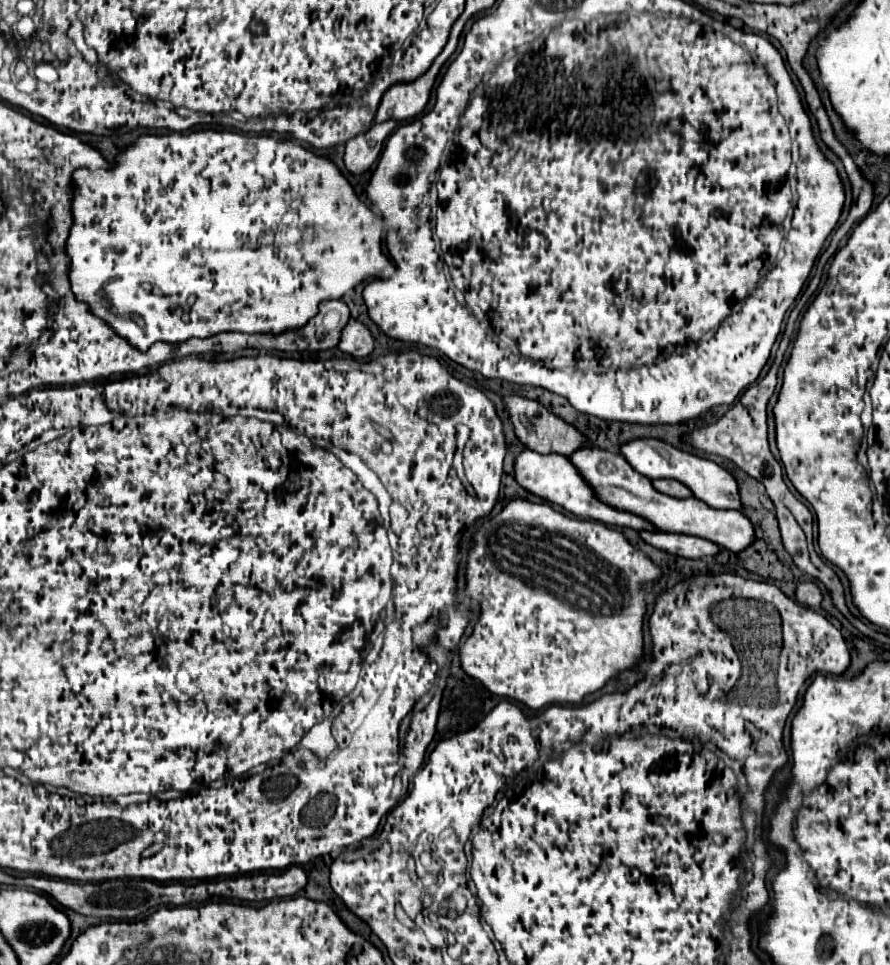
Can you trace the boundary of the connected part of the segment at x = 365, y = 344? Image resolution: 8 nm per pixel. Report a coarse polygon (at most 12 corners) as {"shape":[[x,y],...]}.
{"shape":[[350,319],[338,349],[364,359],[374,337],[364,323]]}

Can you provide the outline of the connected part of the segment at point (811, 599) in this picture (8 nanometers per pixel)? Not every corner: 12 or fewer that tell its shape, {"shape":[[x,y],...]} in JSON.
{"shape":[[800,583],[796,599],[810,609],[822,603],[816,583]]}

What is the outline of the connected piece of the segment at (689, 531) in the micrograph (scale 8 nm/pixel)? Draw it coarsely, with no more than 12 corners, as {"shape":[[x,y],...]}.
{"shape":[[620,453],[570,461],[604,503],[734,553],[756,539],[740,511],[666,497]]}

